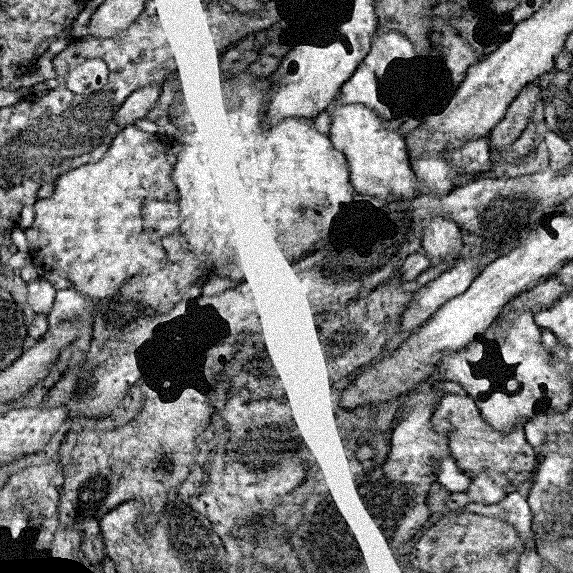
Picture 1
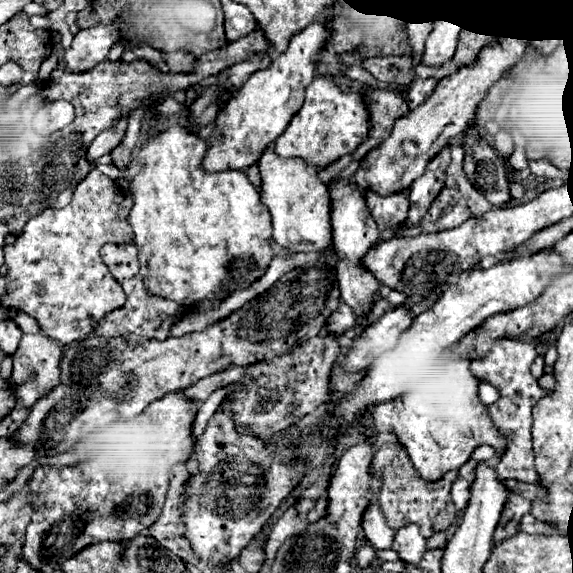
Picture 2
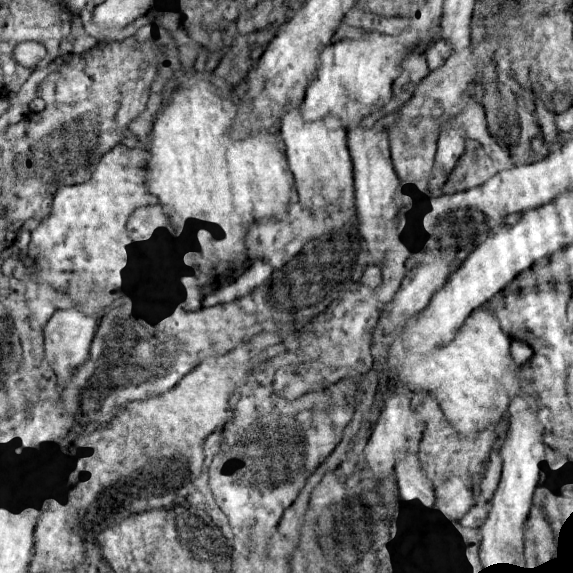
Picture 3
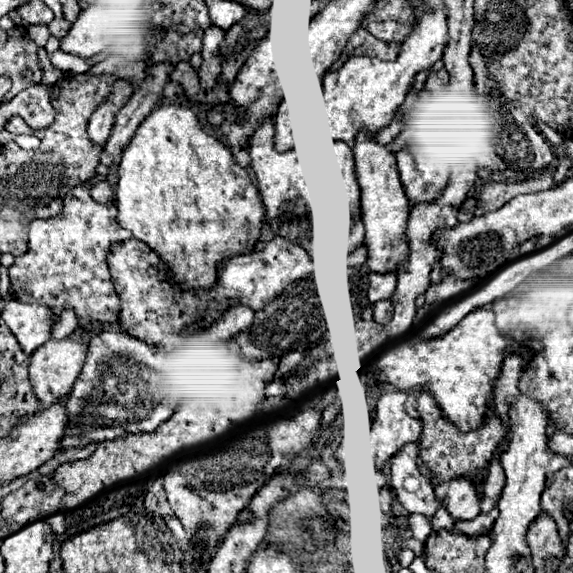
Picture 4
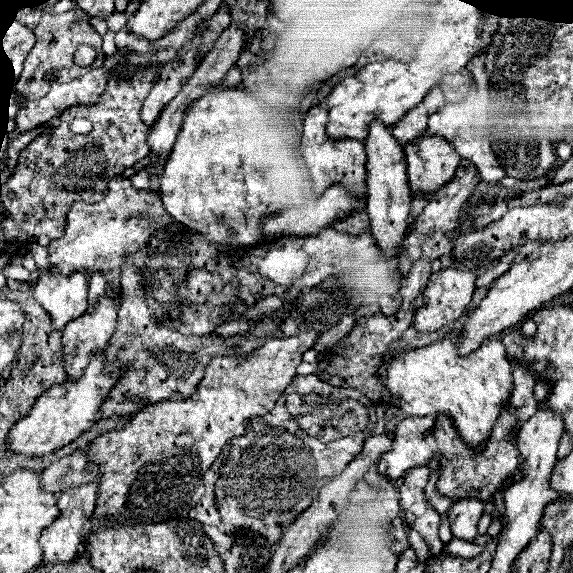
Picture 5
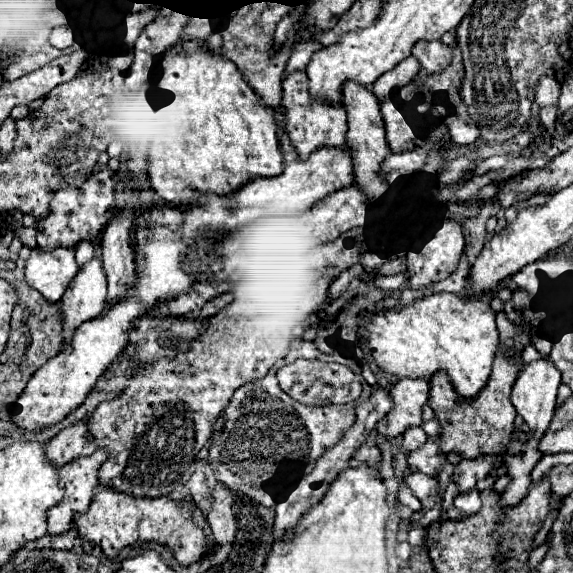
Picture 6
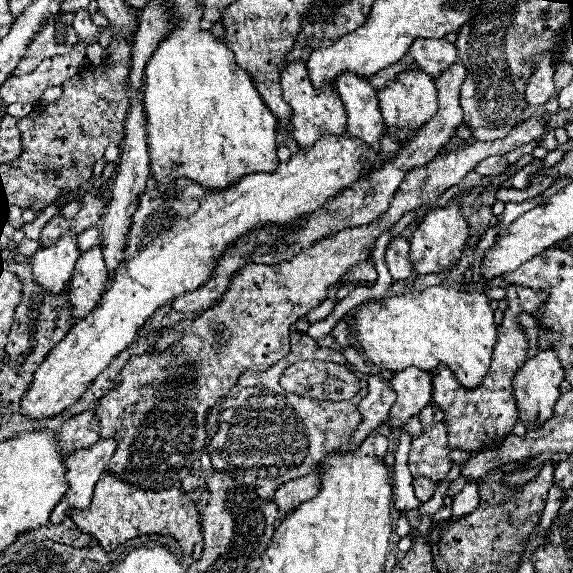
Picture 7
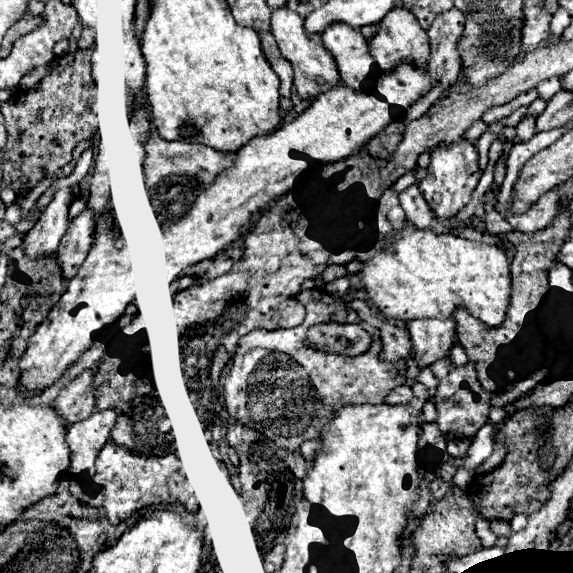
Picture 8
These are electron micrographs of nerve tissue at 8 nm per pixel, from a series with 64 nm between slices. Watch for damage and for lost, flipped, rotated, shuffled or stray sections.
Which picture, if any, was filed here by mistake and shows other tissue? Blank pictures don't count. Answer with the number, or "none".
none

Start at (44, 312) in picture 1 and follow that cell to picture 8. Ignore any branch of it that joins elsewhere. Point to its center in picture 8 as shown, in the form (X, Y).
(41, 242)

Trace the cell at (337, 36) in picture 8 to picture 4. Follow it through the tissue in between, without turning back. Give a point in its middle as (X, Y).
(385, 207)

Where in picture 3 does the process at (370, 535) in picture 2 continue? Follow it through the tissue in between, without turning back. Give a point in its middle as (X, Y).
(413, 487)

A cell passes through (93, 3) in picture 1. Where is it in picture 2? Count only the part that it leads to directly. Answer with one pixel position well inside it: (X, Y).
(47, 68)

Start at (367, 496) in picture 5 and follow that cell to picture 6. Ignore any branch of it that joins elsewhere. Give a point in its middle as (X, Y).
(368, 454)

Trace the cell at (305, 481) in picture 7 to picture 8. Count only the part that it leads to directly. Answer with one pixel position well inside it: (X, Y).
(310, 448)

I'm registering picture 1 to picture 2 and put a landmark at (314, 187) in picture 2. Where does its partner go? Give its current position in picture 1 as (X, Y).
(388, 132)

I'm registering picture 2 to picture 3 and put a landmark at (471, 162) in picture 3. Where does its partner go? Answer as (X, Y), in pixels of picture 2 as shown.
(447, 203)

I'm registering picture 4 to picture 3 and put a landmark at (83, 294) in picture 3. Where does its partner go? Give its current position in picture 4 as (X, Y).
(67, 329)

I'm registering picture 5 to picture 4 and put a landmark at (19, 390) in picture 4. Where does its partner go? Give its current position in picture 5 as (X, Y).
(45, 371)

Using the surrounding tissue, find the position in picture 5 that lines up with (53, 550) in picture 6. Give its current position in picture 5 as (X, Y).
(54, 567)

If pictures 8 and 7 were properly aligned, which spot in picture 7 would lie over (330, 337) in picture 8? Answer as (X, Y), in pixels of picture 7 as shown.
(317, 376)

